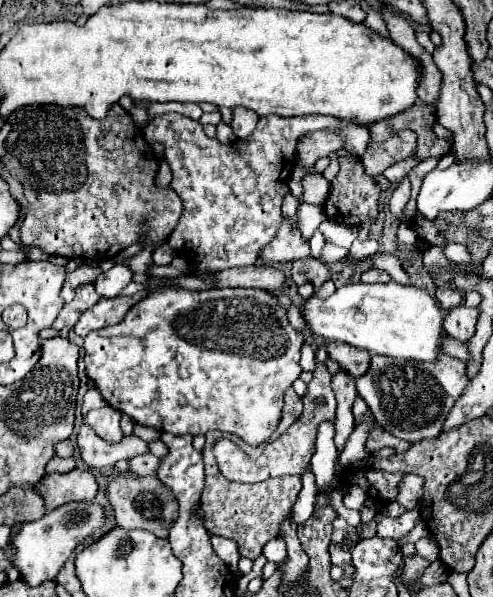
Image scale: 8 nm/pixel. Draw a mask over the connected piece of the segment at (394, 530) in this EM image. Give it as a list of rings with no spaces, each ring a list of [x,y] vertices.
[[[409,510],[405,512],[401,518],[393,520],[393,518],[383,518],[377,524],[377,536],[379,538],[391,538],[395,542],[401,542],[415,526],[415,522],[419,520],[419,512],[417,510]]]

